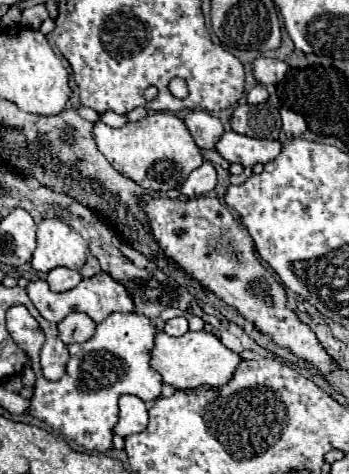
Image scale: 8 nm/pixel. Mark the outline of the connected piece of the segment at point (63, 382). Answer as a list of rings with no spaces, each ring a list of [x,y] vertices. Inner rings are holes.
[[[12,309],[6,313],[6,327],[14,343],[30,357],[32,371],[36,373],[34,395],[30,399],[28,415],[44,421],[52,429],[64,433],[76,445],[106,453],[112,449],[114,425],[118,423],[118,399],[120,395],[138,395],[140,399],[158,399],[162,381],[160,375],[148,365],[152,351],[152,337],[156,329],[150,325],[150,319],[138,313],[112,313],[106,321],[98,323],[94,339],[84,343],[72,343],[70,361],[66,373],[60,381],[46,381],[40,373],[40,347],[34,347],[34,337],[26,335],[26,325],[12,327]]]

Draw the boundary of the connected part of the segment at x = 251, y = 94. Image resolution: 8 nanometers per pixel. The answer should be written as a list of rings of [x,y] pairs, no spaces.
[[[256,85],[248,91],[248,103],[250,105],[258,105],[258,103],[264,103],[268,99],[268,91],[262,87],[262,85]]]

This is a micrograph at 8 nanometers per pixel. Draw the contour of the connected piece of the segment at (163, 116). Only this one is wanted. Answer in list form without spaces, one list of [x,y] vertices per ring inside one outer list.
[[[148,113],[142,121],[126,123],[120,129],[108,127],[98,121],[94,125],[94,139],[100,153],[118,173],[152,191],[168,191],[182,187],[188,175],[204,163],[200,149],[188,133],[184,121],[172,113]]]

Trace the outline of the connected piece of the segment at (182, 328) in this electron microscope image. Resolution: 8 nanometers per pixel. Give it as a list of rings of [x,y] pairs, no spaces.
[[[176,317],[176,319],[170,319],[166,325],[164,325],[164,331],[168,335],[184,335],[188,331],[188,319],[186,317]]]

